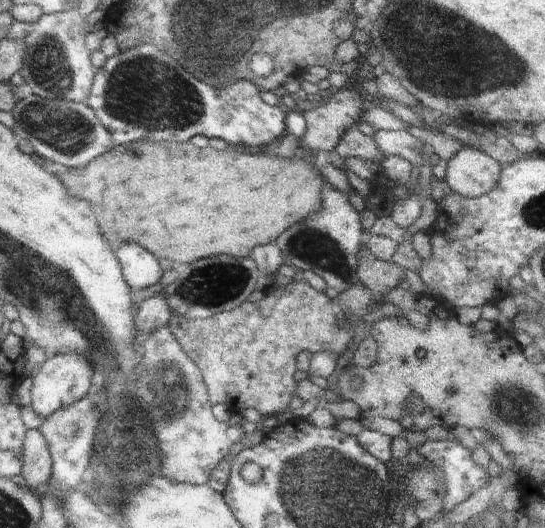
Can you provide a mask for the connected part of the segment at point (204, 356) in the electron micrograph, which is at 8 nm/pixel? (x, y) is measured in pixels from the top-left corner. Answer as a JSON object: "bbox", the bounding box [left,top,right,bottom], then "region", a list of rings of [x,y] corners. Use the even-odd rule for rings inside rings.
{"bbox":[167,281,354,416],"region":[[[299,281],[287,286],[272,285],[263,299],[256,302],[245,301],[237,309],[219,312],[211,318],[192,319],[172,314],[167,327],[202,372],[211,405],[227,402],[233,410],[255,408],[261,415],[276,416],[279,412],[288,410],[289,402],[295,396],[298,382],[293,373],[298,369],[296,360],[299,352],[309,350],[315,354],[329,350],[342,355],[349,348],[354,336],[353,330],[341,325],[331,308],[332,299],[325,292]]]}

